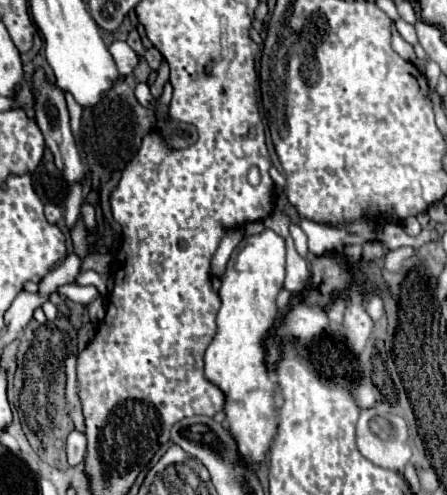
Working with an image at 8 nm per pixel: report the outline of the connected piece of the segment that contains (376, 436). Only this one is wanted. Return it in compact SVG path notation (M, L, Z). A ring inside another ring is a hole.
M377 404L373 408L365 408L365 410L359 412L355 438L357 438L357 450L367 460L371 460L373 464L377 464L381 468L403 472L405 464L411 458L411 448L407 444L407 422L403 418L387 412L385 404Z

